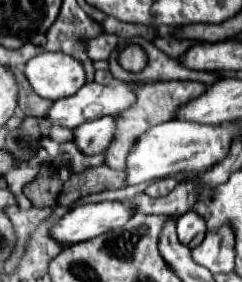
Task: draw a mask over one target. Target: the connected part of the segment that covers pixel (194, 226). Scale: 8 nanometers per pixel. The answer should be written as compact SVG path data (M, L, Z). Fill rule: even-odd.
M185 212L183 216L177 218L177 236L179 236L179 242L183 246L189 246L189 242L193 240L195 234L199 232L205 232L205 226L203 226L203 218L195 212Z

